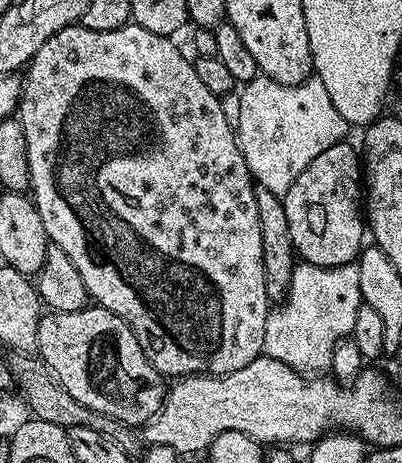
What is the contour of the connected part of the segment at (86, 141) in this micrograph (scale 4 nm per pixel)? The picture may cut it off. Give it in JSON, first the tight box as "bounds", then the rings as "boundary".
{"bounds":[17,23,269,379],"boundary":[[[82,23],[65,27],[61,31],[57,31],[57,35],[53,35],[47,40],[39,48],[37,55],[33,55],[30,65],[26,66],[25,74],[27,73],[27,77],[24,76],[22,78],[23,93],[19,96],[17,116],[21,127],[25,127],[25,151],[27,152],[27,166],[31,176],[29,182],[30,196],[33,198],[37,211],[41,215],[41,223],[45,223],[48,242],[61,247],[61,251],[65,251],[65,255],[69,255],[69,259],[73,259],[73,267],[77,267],[77,271],[81,274],[81,279],[87,288],[88,298],[98,308],[113,311],[118,317],[125,319],[125,323],[129,323],[133,335],[137,335],[137,343],[141,343],[141,351],[145,351],[149,363],[153,363],[153,367],[157,367],[157,371],[162,373],[164,378],[178,379],[180,377],[194,377],[196,375],[220,377],[229,371],[237,371],[240,367],[245,367],[245,363],[253,363],[253,359],[257,359],[263,353],[265,323],[267,322],[269,312],[269,304],[267,305],[269,286],[265,279],[265,267],[263,266],[263,256],[261,255],[261,219],[257,215],[256,184],[243,158],[236,130],[230,127],[228,120],[225,119],[220,96],[209,91],[208,87],[201,83],[200,76],[194,70],[192,62],[189,59],[187,61],[186,55],[174,45],[175,43],[172,38],[153,35],[153,31],[145,31],[145,27],[134,23],[122,25],[113,31],[89,31]]]}

